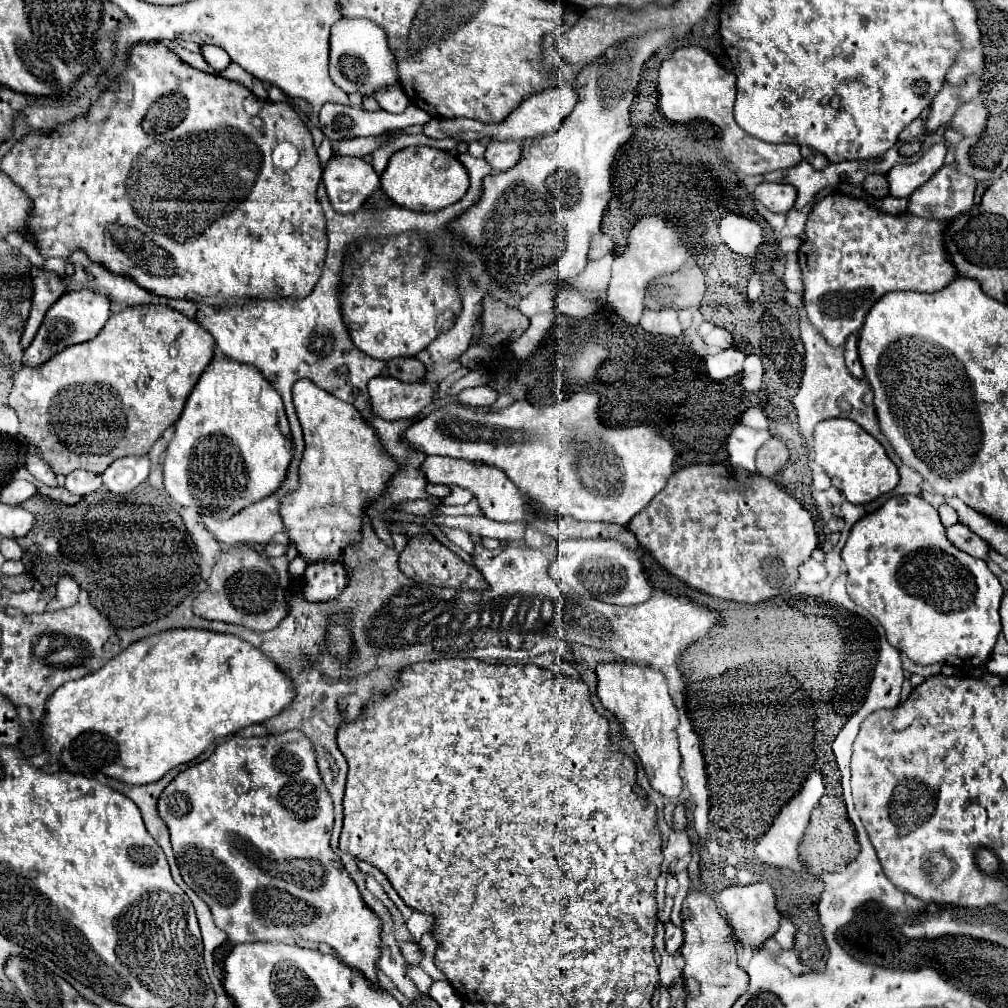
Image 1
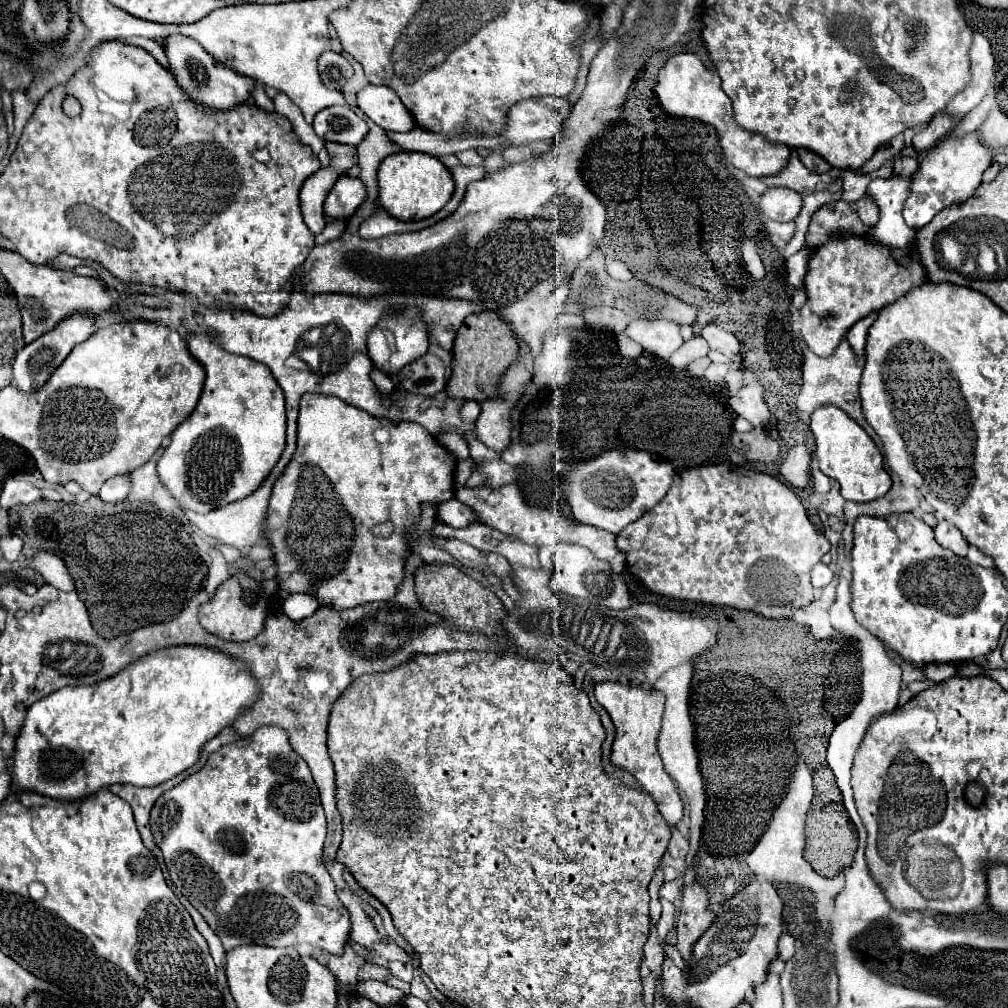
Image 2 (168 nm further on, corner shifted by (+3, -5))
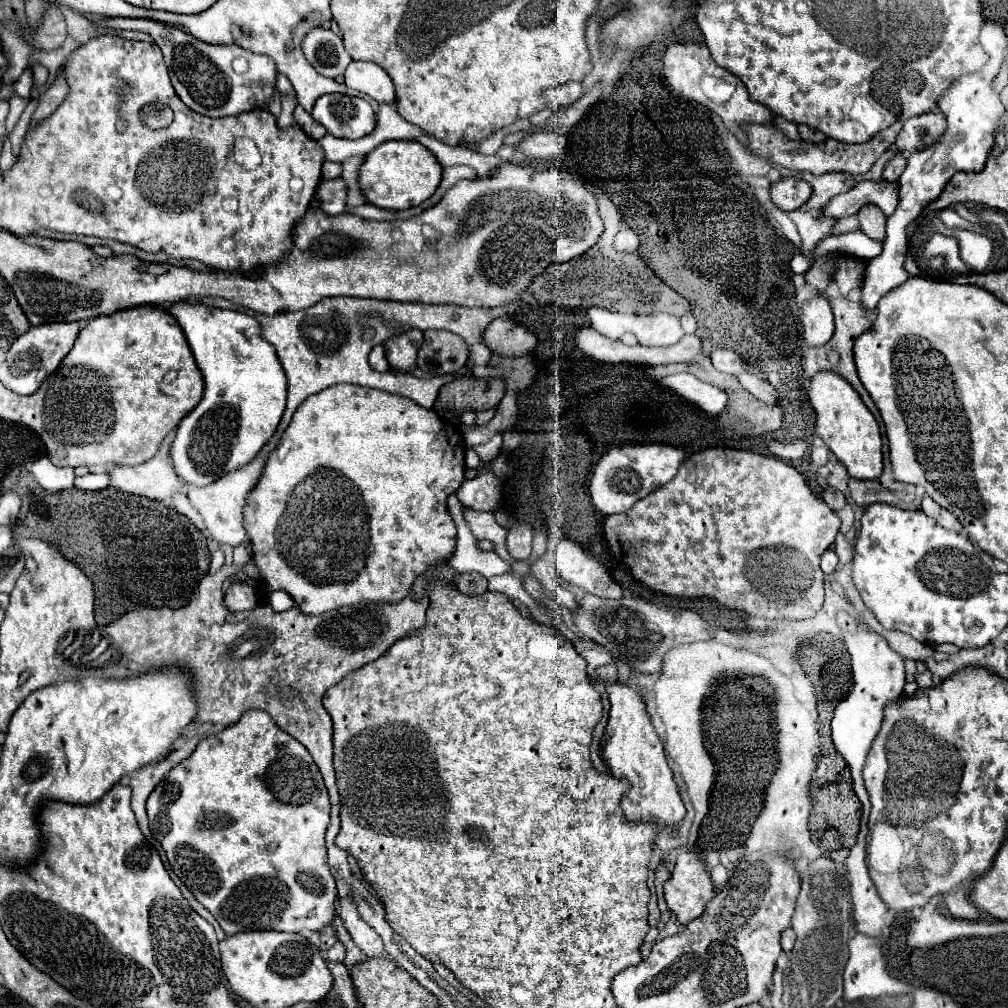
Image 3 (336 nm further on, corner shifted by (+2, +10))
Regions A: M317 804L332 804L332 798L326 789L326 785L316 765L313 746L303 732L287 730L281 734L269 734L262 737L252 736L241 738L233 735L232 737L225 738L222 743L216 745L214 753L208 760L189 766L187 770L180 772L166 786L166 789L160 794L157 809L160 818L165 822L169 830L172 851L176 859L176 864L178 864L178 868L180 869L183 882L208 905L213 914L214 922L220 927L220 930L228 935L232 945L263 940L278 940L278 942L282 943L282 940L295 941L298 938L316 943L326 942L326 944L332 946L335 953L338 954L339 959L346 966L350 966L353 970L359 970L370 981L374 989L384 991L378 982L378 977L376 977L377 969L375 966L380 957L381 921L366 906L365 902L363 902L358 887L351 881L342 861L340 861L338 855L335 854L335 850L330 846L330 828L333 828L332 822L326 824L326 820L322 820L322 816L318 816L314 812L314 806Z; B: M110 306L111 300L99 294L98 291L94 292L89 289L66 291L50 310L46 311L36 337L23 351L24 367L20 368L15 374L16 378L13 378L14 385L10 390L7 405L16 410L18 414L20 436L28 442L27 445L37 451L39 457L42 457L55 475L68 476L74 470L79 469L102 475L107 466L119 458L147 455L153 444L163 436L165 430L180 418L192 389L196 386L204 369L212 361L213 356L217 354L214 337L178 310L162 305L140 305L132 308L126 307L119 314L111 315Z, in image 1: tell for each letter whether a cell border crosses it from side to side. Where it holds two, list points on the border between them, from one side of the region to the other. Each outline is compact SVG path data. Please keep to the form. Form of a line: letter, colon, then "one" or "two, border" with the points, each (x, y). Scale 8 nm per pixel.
A: one
B: two, border (110, 314), (91, 339), (70, 345), (42, 365), (24, 366)

